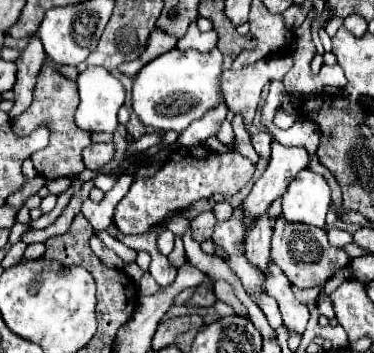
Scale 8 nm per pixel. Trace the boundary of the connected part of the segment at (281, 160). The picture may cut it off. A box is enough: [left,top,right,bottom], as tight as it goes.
[239,142,309,244]

